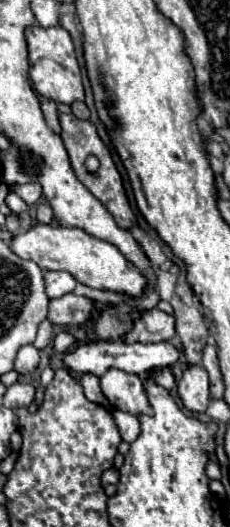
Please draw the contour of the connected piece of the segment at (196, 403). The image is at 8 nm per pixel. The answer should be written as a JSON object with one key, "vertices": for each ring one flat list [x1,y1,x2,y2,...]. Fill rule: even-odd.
{"vertices":[[187,367,181,381,177,383,179,397,185,405,185,409,193,413,205,413,211,403,209,393,209,377,203,367]]}

